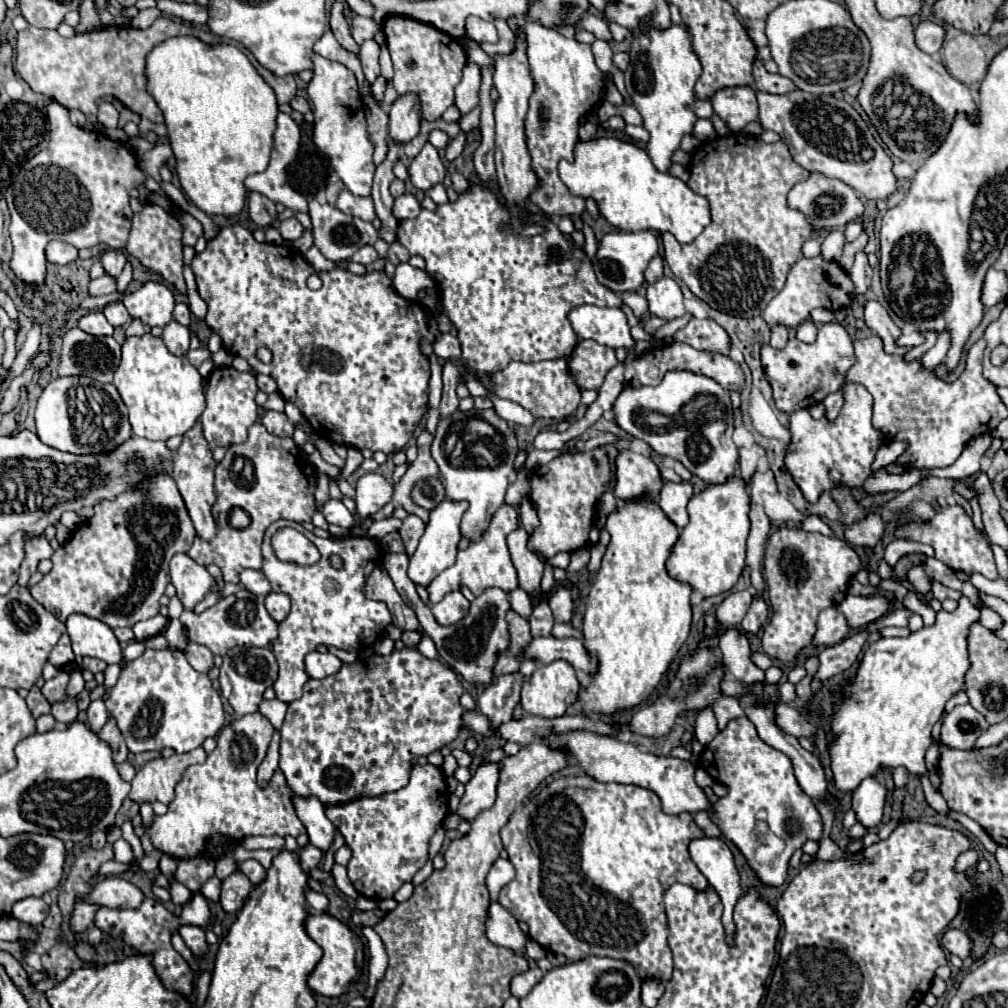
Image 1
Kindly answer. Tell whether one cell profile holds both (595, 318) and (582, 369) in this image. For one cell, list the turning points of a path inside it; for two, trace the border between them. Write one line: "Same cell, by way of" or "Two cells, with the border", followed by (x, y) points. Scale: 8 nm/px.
Two cells, with the border (580, 340), (593, 340), (594, 342), (600, 343), (601, 345), (605, 345), (605, 347), (610, 347), (611, 349), (616, 350)

